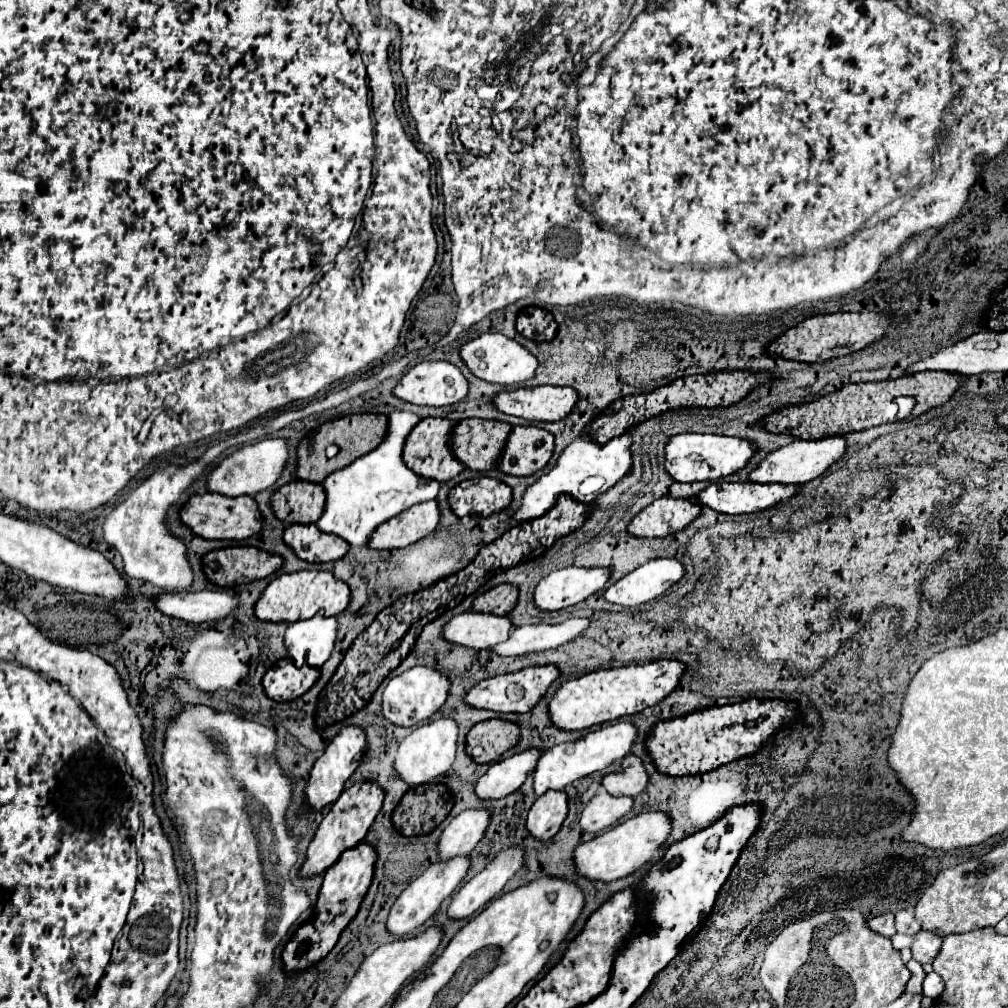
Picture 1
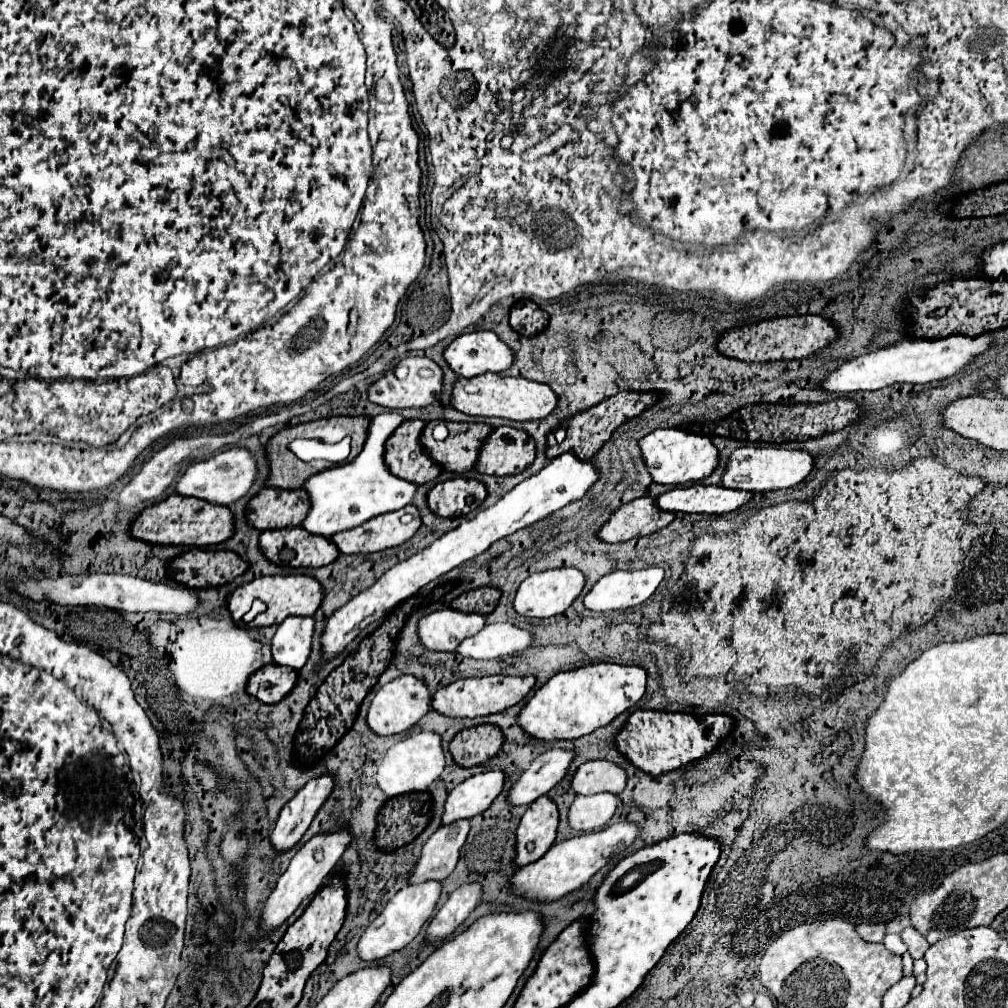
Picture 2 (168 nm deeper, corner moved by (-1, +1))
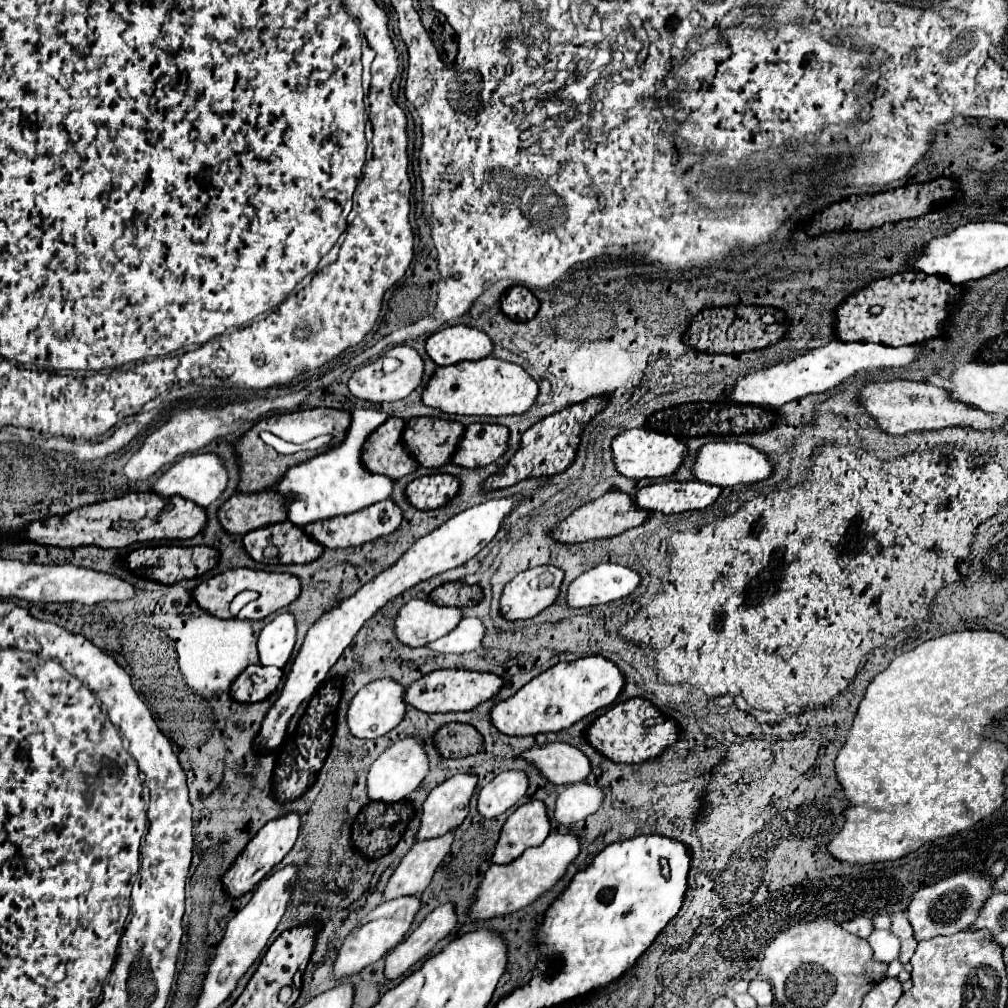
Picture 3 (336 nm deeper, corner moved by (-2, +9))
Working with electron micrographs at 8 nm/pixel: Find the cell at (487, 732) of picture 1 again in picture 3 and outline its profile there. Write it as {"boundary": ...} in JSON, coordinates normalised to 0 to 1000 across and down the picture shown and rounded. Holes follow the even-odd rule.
{"boundary":[[[446,717],[431,727],[431,741],[440,753],[464,751],[478,743],[478,729],[462,717]]]}

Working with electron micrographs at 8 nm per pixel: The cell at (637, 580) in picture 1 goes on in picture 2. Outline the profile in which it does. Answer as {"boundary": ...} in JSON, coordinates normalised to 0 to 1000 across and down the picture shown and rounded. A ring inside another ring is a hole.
{"boundary":[[[642,563],[634,566],[608,566],[588,580],[588,584],[580,590],[578,598],[586,606],[632,602],[650,588],[658,572],[658,563]]]}

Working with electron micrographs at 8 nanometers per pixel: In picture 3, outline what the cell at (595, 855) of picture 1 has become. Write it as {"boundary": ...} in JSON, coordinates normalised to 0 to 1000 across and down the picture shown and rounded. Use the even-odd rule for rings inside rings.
{"boundary":[[[546,826],[542,834],[534,840],[522,842],[514,852],[510,852],[504,858],[488,858],[482,864],[482,870],[478,870],[478,878],[474,878],[474,886],[470,888],[470,898],[466,898],[464,914],[484,914],[490,910],[506,908],[522,898],[526,898],[530,892],[534,892],[540,884],[544,884],[563,862],[563,858],[571,852],[575,846],[575,834],[571,828],[556,828]]]}

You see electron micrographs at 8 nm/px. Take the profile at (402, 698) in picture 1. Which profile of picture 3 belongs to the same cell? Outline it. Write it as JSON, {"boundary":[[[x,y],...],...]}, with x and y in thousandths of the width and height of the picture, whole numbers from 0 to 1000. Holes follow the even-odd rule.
{"boundary":[[[375,674],[369,676],[367,680],[359,682],[347,695],[345,705],[343,705],[343,717],[345,723],[351,731],[355,733],[373,733],[383,729],[387,723],[391,723],[403,705],[403,697],[401,697],[401,682],[395,680],[393,676],[387,674]]]}

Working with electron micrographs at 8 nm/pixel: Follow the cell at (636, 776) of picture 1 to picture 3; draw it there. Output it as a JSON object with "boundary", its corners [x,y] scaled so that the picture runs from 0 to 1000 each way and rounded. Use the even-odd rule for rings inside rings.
{"boundary":[[[556,735],[530,739],[524,745],[516,747],[516,753],[534,763],[536,769],[548,779],[581,775],[585,767],[585,757],[581,749],[575,743]]]}

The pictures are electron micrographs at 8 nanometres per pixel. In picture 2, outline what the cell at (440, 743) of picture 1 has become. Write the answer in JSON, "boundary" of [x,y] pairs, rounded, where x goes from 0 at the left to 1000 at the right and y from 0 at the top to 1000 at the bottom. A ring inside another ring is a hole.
{"boundary":[[[416,725],[392,737],[384,745],[374,767],[374,777],[386,791],[394,791],[408,785],[422,785],[439,767],[439,763],[441,763],[441,747],[438,741],[438,729],[430,725]]]}

